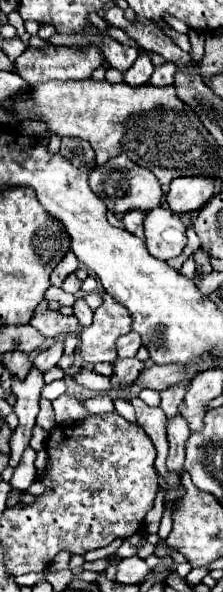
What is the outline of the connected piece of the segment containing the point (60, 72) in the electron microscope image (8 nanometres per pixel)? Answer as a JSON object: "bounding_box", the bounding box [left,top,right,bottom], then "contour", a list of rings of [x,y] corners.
{"bounding_box":[16,45,104,83],"contour":[[[88,45],[88,49],[92,49],[92,53],[76,53],[76,47],[26,49],[16,59],[16,73],[28,83],[90,79],[92,71],[104,61],[104,55],[92,45]]]}

